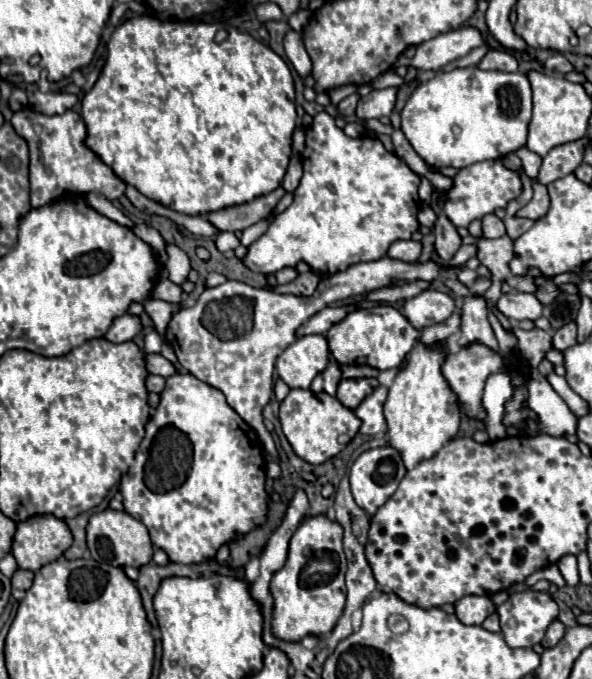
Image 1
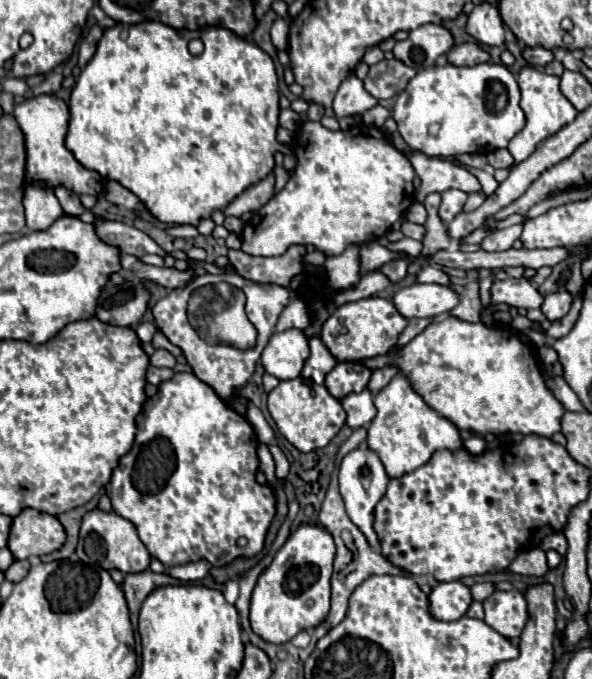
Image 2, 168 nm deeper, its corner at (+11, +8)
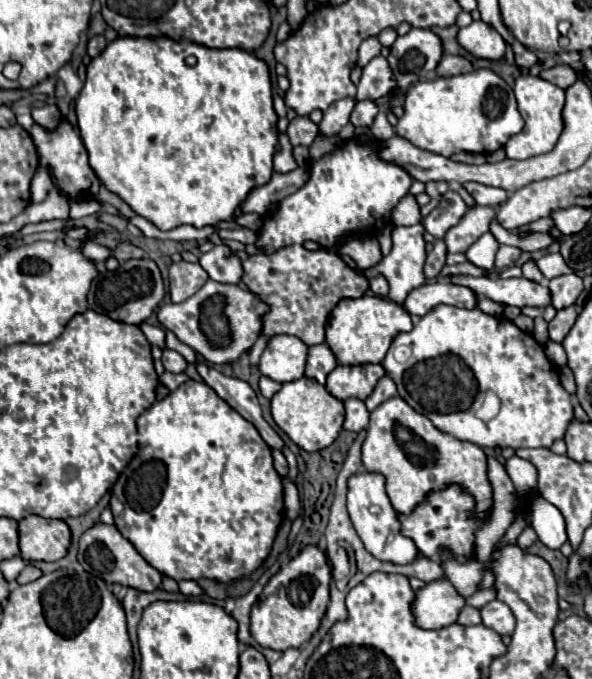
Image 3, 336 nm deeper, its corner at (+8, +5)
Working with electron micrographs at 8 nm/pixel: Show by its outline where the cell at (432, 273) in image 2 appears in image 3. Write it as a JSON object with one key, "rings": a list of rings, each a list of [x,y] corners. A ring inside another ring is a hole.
{"rings":[[[450,275],[450,281],[472,289],[476,295],[484,295],[500,305],[514,307],[546,307],[550,305],[550,291],[524,277],[500,279],[500,277],[466,277]]]}

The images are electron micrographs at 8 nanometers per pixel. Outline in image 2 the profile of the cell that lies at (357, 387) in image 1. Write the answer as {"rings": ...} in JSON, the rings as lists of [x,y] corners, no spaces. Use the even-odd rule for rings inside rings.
{"rings":[[[339,362],[325,378],[325,388],[331,396],[343,398],[351,392],[361,392],[367,388],[371,378],[371,370],[361,362]]]}

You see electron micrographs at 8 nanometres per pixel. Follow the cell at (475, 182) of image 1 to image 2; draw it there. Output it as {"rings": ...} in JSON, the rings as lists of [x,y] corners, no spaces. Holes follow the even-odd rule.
{"rings":[[[445,190],[441,196],[443,196],[443,200],[439,206],[439,218],[443,224],[449,224],[463,210],[467,194],[461,190]]]}

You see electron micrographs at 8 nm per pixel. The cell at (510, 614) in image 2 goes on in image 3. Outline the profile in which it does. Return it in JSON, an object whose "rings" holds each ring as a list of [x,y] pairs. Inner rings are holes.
{"rings":[[[494,599],[494,601],[486,603],[480,609],[480,613],[482,613],[482,623],[486,627],[494,629],[498,635],[512,635],[512,631],[516,627],[516,617],[504,601]]]}

